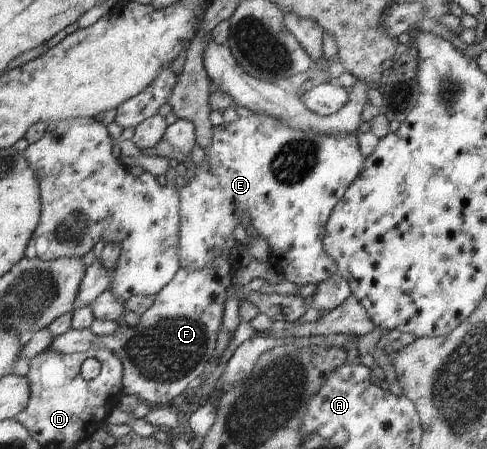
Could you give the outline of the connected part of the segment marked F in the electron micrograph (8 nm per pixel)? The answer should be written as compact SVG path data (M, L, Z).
M218 257L212 265L204 269L180 268L176 275L157 294L154 305L145 311L134 327L120 324L120 329L114 335L99 336L90 329L78 331L69 329L66 333L52 339L48 351L71 354L90 351L95 348L106 348L114 352L123 365L122 393L123 395L136 395L138 399L152 407L166 407L178 402L186 394L186 390L207 369L214 359L216 338L222 328L224 301L227 289L231 284L234 269L232 263Z

